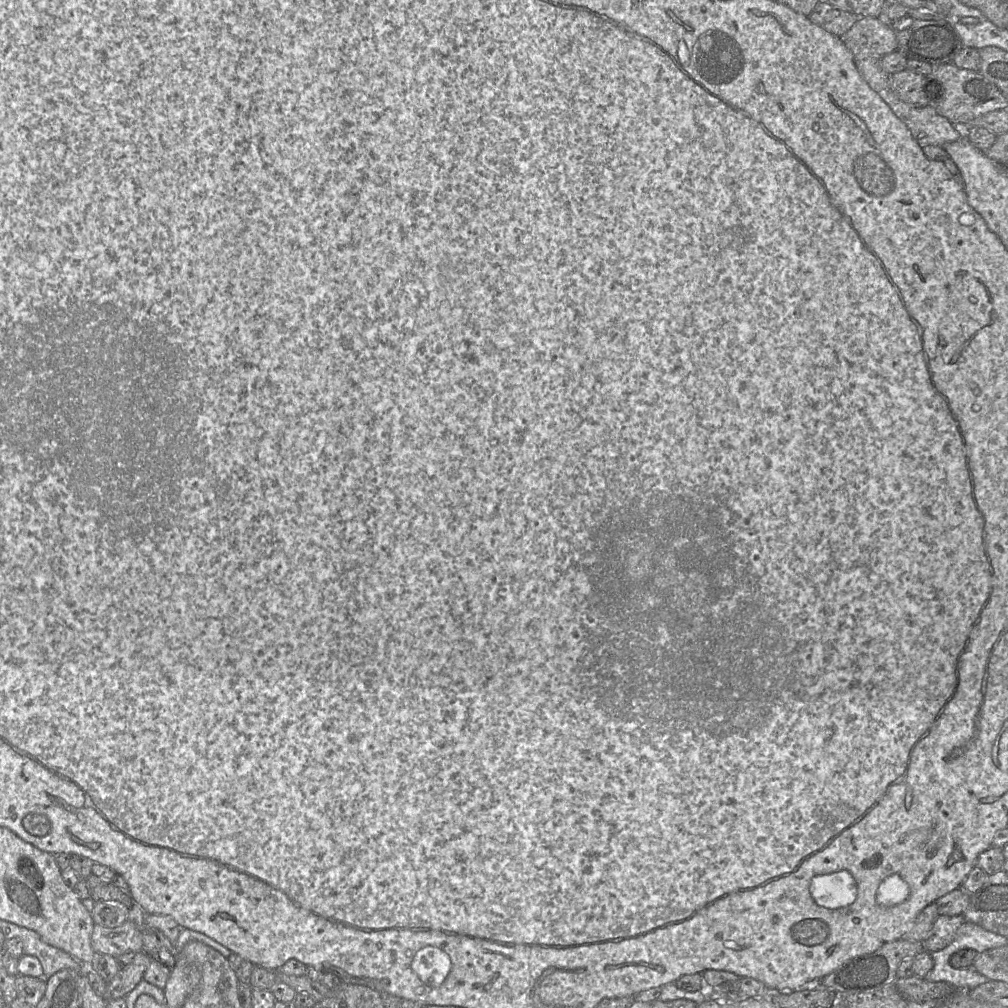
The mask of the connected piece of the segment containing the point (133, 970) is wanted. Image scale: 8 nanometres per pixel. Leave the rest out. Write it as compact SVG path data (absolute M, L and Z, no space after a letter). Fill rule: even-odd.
M144 951L136 953L133 961L122 967L116 976L108 982L107 990L102 997L107 1002L126 997L143 979L144 972L151 960L153 959Z

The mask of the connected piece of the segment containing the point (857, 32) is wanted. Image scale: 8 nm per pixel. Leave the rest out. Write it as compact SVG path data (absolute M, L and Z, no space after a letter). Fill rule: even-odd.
M858 17L840 38L856 59L882 57L897 49L894 30L880 18Z

